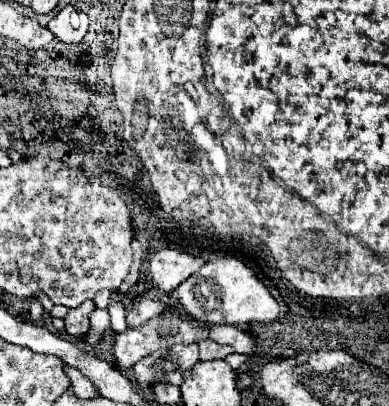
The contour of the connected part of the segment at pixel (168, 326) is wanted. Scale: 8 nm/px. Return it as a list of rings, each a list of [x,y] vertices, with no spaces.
[[[165,312],[161,316],[155,316],[153,320],[149,320],[145,326],[139,328],[127,328],[125,332],[117,334],[115,342],[113,342],[113,356],[117,366],[129,370],[135,362],[139,362],[141,358],[153,354],[155,350],[173,346],[173,344],[193,344],[193,342],[201,342],[207,338],[205,330],[197,330],[193,326],[189,326],[187,322],[183,322],[175,312]]]

